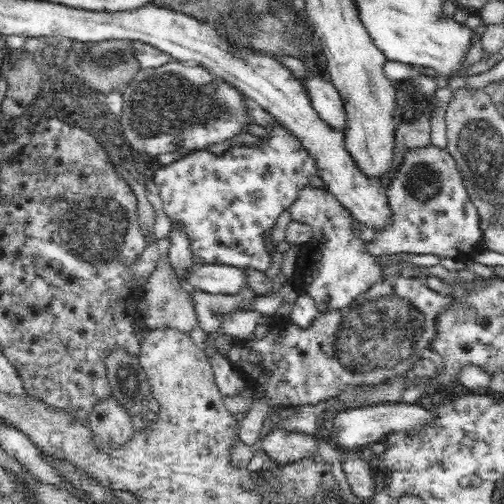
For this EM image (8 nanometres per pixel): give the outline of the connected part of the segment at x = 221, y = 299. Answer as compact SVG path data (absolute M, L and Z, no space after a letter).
M247 284L242 286L236 293L206 293L194 292L194 305L202 321L202 330L209 335L217 335L224 324L238 312L252 310L256 300L259 298L258 292L249 287Z

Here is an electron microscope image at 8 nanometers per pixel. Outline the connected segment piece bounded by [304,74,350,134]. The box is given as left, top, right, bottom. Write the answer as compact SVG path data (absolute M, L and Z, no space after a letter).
M308 74L304 83L309 90L312 102L320 117L324 119L332 128L344 134L349 129L349 118L346 112L346 103L342 95L330 80L321 77L312 77Z

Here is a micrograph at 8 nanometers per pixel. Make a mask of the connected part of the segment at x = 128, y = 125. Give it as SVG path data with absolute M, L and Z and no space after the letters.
M172 60L160 68L139 68L132 82L126 86L124 112L119 118L125 137L132 148L138 152L145 151L151 156L172 153L180 149L199 151L216 144L234 142L240 134L250 134L250 128L258 126L256 118L250 114L250 106L253 103L246 101L246 95L238 87L218 77L203 66L188 66Z

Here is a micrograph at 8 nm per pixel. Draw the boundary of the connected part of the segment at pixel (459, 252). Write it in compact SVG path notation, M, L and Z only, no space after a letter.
M431 140L430 144L424 146L404 148L399 158L399 165L387 187L388 197L395 213L394 226L382 234L376 234L374 241L368 243L372 253L381 256L401 252L435 254L440 258L453 258L463 262L475 259L483 249L484 223L480 219L478 206L470 198L464 176L447 148L437 146Z

